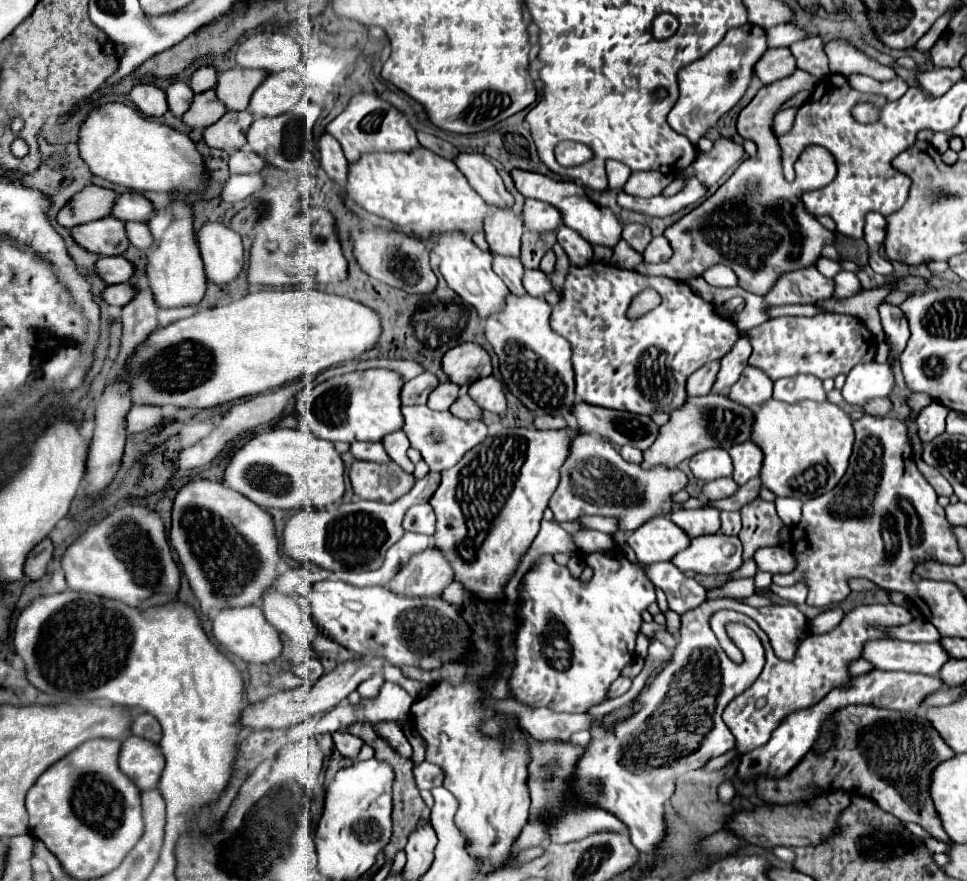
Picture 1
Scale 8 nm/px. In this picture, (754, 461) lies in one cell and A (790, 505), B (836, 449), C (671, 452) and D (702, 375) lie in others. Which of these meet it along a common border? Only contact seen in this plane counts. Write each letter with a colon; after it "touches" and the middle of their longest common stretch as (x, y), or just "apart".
A: apart
B: touches (762, 453)
C: touches (740, 443)
D: apart

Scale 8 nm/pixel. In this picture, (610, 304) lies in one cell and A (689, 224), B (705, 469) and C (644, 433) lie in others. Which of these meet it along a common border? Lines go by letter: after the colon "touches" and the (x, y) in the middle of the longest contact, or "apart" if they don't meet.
A: touches (659, 275)
B: apart
C: touches (612, 408)

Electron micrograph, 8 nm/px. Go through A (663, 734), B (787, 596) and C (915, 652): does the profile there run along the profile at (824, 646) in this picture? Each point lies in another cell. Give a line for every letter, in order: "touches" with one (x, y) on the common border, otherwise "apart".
A: touches (759, 627)
B: apart
C: touches (868, 640)

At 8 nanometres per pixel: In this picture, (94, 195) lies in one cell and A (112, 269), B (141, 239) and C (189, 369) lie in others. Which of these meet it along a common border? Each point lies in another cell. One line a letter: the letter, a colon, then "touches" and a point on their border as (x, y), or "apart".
A: apart
B: apart
C: apart

